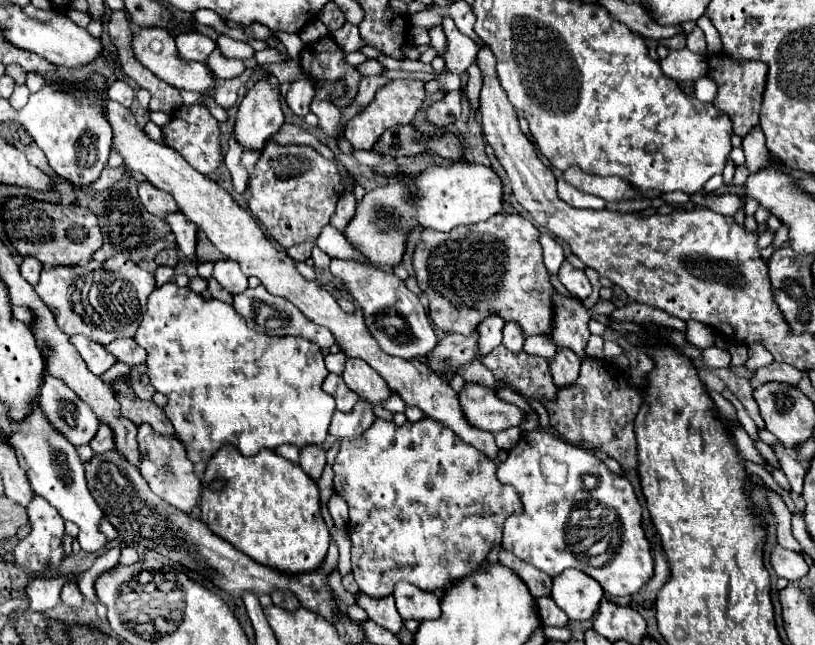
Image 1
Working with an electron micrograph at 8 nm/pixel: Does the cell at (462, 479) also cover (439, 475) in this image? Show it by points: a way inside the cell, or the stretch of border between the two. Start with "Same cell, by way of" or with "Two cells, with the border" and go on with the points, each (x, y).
Same cell, by way of (439, 483)

